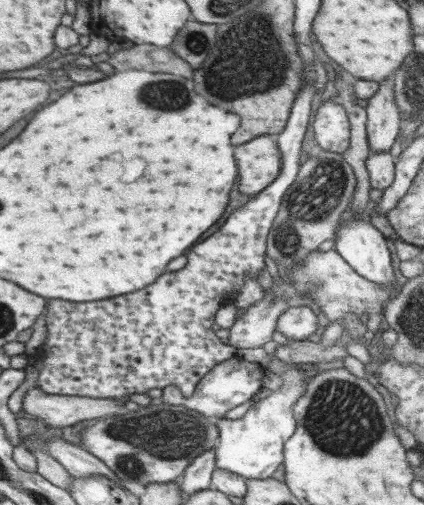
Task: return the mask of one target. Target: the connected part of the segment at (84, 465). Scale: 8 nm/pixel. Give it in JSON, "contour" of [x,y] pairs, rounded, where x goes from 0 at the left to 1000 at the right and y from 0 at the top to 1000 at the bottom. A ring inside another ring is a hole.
{"contour":[[[134,869],[106,871],[106,891],[137,915],[170,947],[208,947],[241,943],[269,958],[283,949],[259,935],[255,925],[229,905],[172,879]]]}

